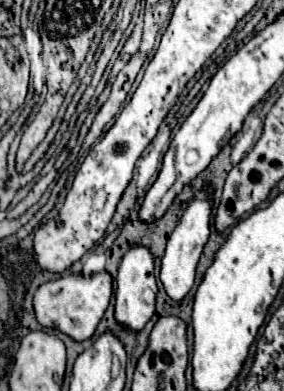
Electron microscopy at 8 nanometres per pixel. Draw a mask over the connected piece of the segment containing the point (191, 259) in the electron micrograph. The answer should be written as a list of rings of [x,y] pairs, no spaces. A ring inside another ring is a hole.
[[[206,188],[200,198],[194,198],[188,208],[182,214],[180,224],[174,228],[166,252],[162,256],[162,266],[160,266],[160,282],[166,290],[166,294],[174,300],[180,302],[190,288],[194,286],[194,274],[196,274],[196,264],[202,254],[202,248],[210,236],[210,214],[212,214],[212,188]]]

